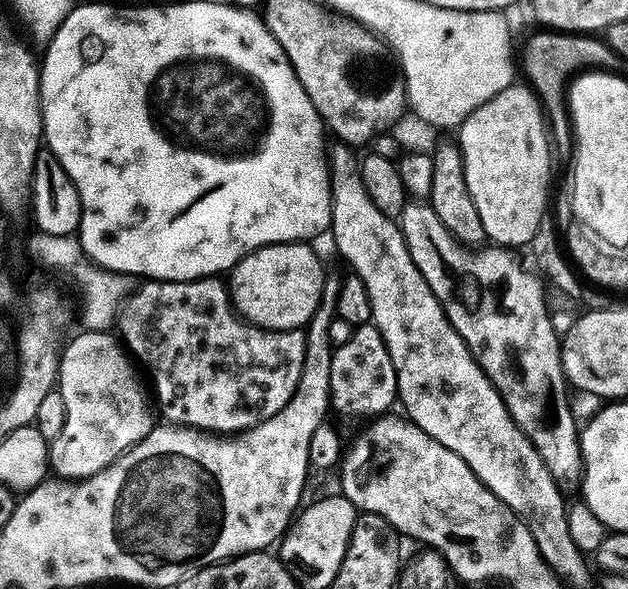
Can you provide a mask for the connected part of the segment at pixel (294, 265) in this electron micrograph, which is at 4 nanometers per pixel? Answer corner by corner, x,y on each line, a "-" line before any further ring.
303,241
278,242
271,246
260,246
245,254
232,267
226,278
230,301
235,313
245,322
260,326
263,330
299,330
307,327
320,303
326,272
320,267
320,258

